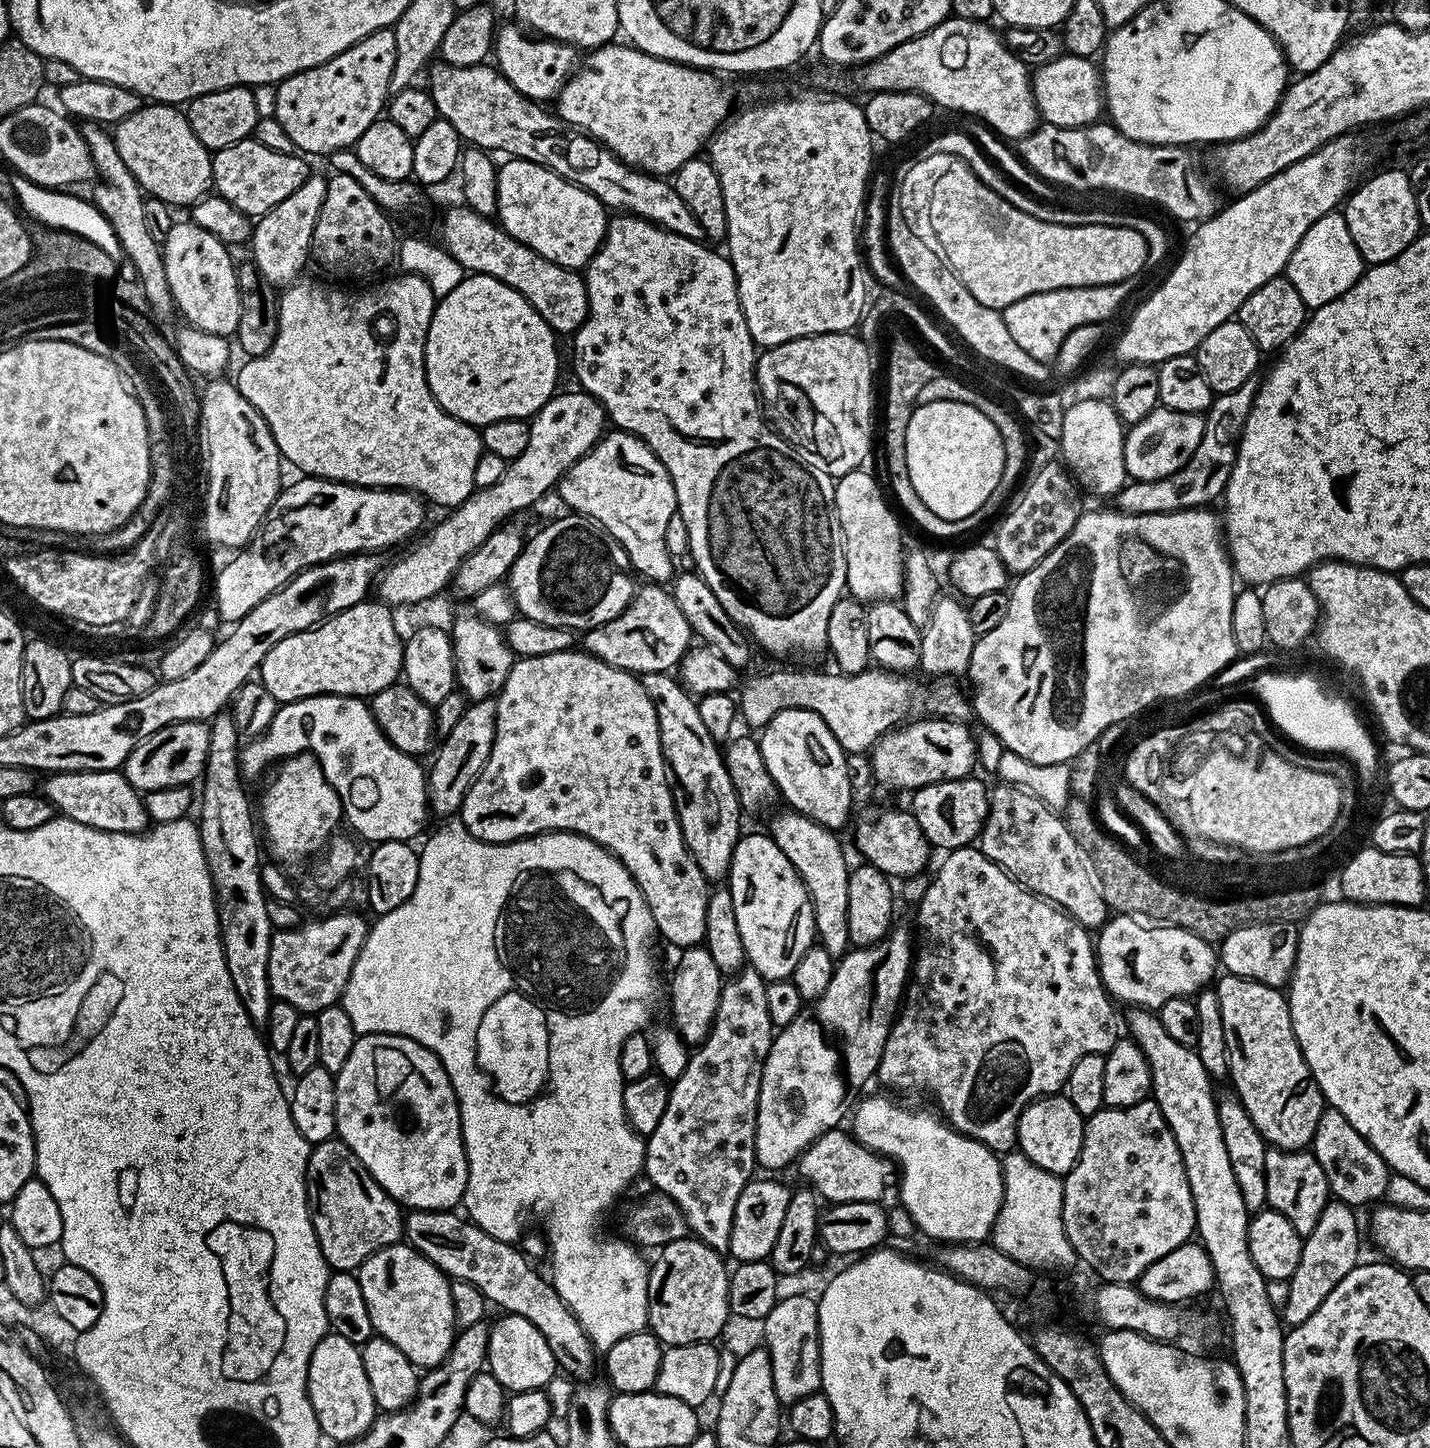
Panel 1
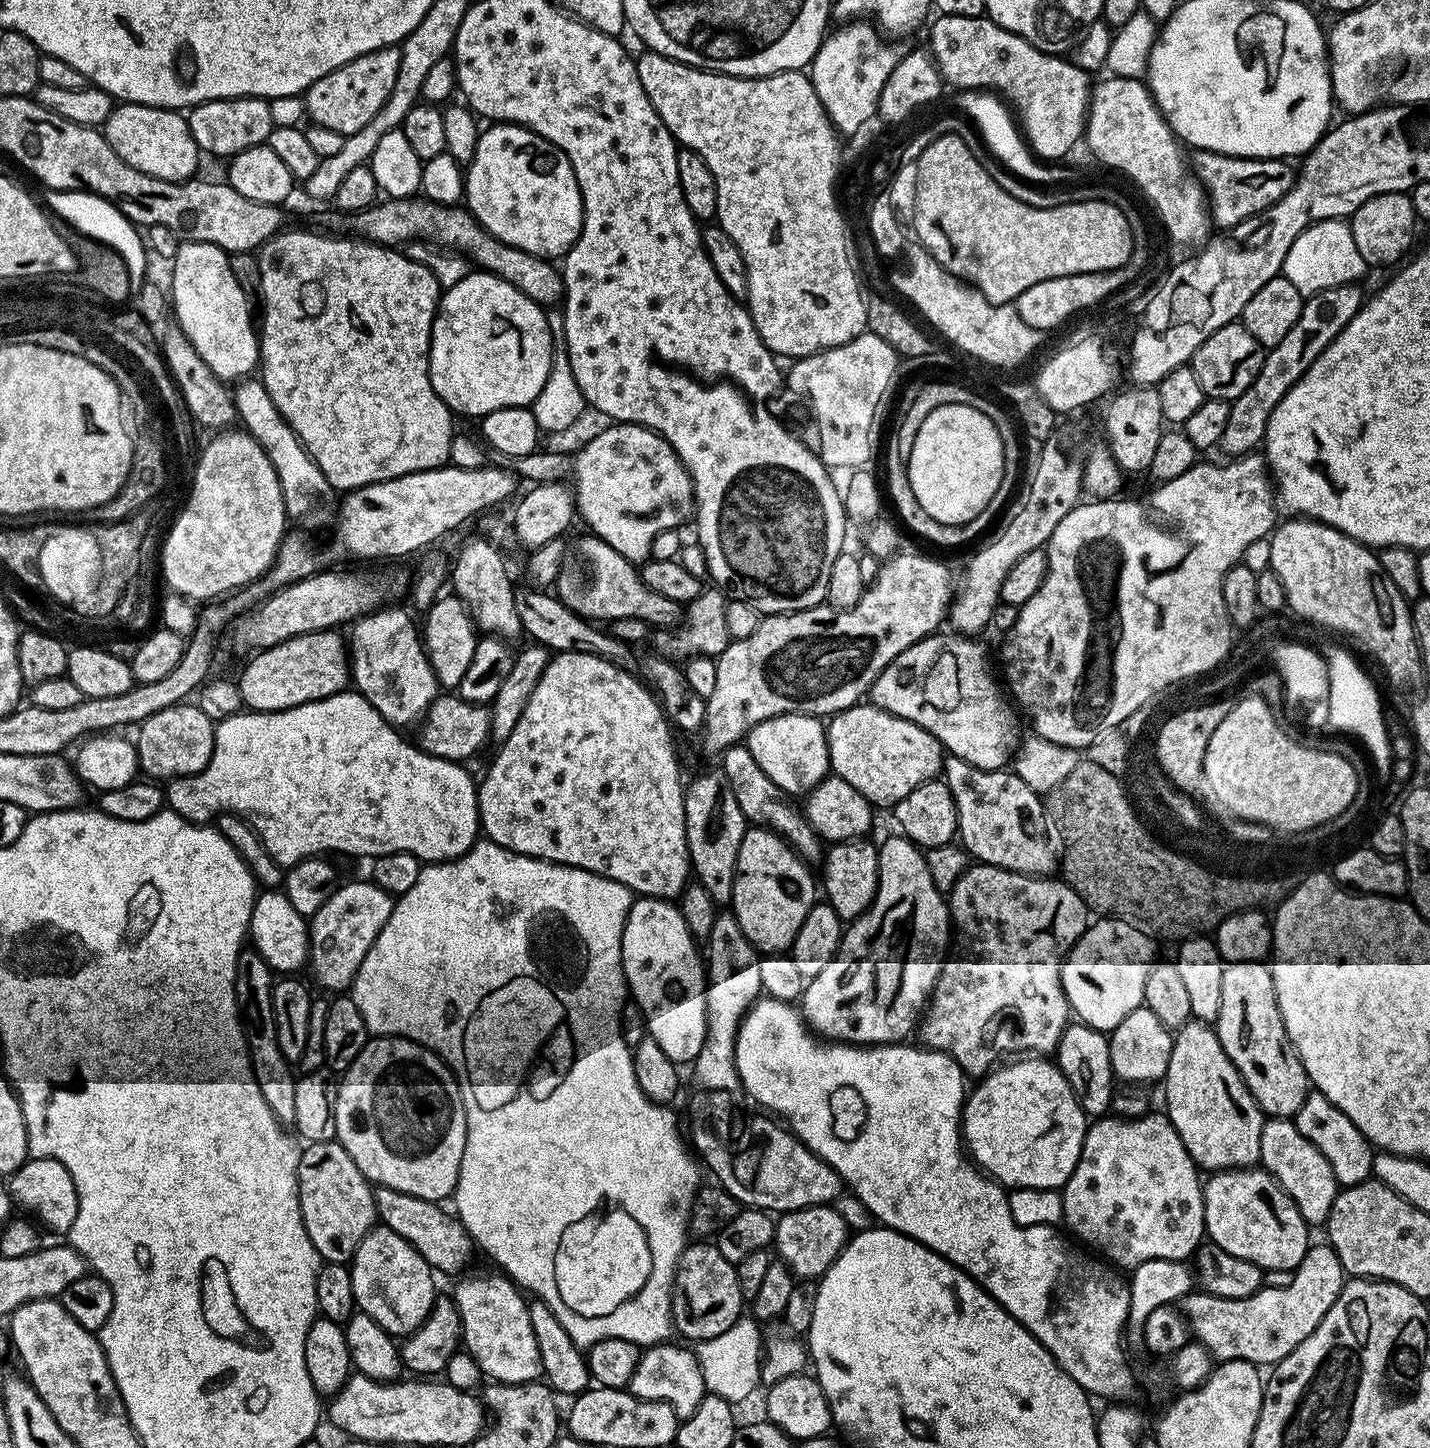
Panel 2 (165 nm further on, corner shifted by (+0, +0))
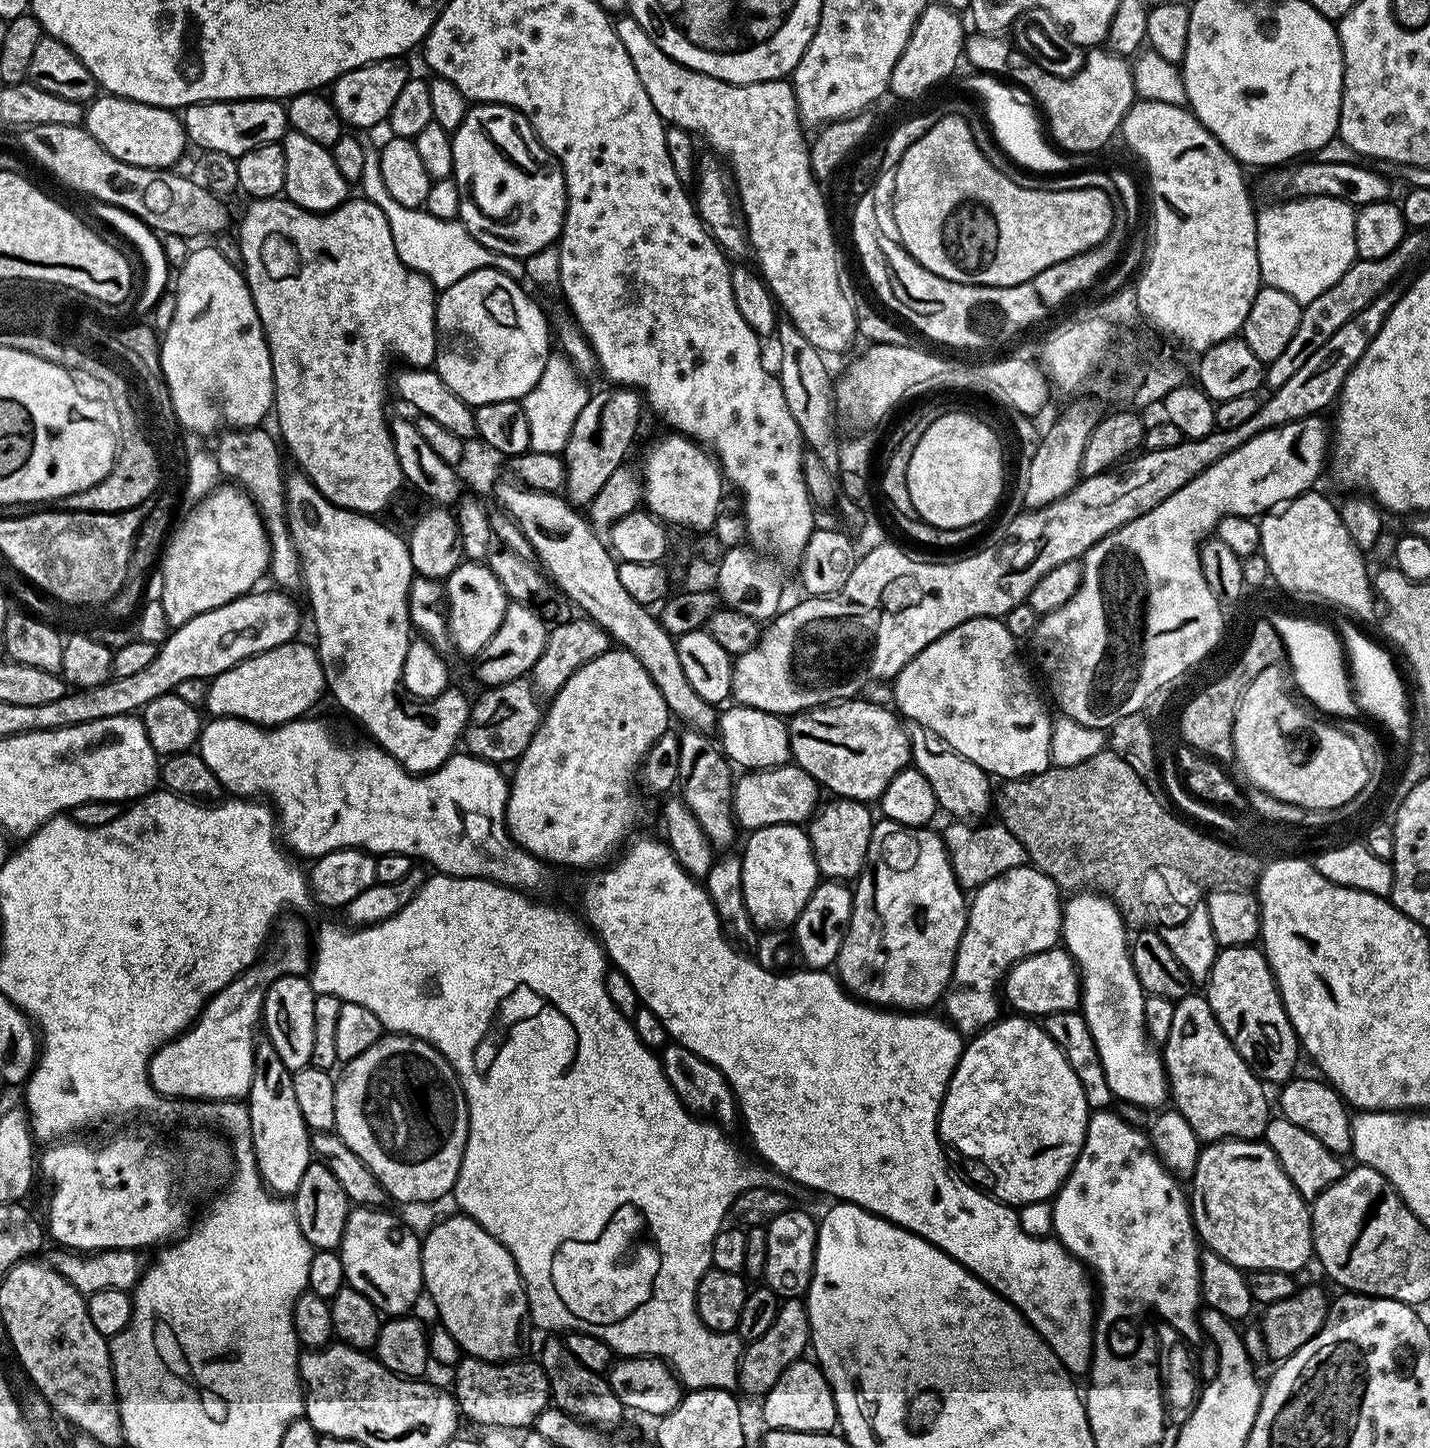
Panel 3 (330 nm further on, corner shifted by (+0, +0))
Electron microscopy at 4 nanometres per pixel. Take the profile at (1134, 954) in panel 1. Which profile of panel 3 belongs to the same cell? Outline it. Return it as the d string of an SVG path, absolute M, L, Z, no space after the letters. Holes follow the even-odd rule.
M1057 946L1027 956L1008 969L1002 981L1002 996L1013 1013L1029 1018L1043 1018L1052 1012L1071 1012L1082 1004L1080 991L1080 973L1075 960L1063 947Z

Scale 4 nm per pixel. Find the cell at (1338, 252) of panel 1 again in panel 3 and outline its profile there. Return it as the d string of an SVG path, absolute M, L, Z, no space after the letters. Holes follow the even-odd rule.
M1301 196L1299 200L1282 200L1269 203L1268 208L1259 209L1256 218L1256 241L1258 242L1258 266L1260 279L1282 294L1290 294L1299 304L1309 304L1322 290L1330 290L1342 274L1357 260L1354 226L1356 208L1345 200L1329 196Z

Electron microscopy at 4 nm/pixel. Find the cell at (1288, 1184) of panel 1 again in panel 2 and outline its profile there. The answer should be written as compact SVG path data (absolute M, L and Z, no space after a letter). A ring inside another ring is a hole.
M1265 1119L1260 1164L1278 1182L1278 1186L1294 1202L1294 1206L1298 1206L1298 1214L1302 1214L1306 1223L1310 1226L1327 1225L1338 1191L1334 1170L1330 1170L1330 1162L1326 1162L1322 1150L1318 1150L1318 1146L1314 1146L1314 1142L1306 1138L1306 1134L1298 1131L1295 1119Z

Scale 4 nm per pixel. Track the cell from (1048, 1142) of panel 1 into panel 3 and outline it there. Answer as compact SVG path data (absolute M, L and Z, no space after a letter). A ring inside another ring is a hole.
M1008 1014L984 1031L977 1032L965 1043L964 1053L961 1054L959 1062L956 1063L956 1069L948 1083L948 1093L945 1094L944 1100L940 1103L938 1131L940 1143L943 1144L945 1153L955 1161L959 1171L973 1185L979 1186L983 1191L995 1196L1003 1204L1023 1206L1039 1200L1051 1201L1060 1191L1064 1179L1072 1173L1072 1167L1076 1165L1076 1159L1080 1157L1080 1151L1084 1145L1084 1135L1088 1129L1089 1115L1090 1109L1086 1102L1086 1094L1082 1094L1082 1082L1078 1082L1078 1074L1074 1074L1074 1070L1070 1070L1070 1062L1066 1062L1060 1047L1044 1033L1043 1027L1035 1019L1023 1014Z

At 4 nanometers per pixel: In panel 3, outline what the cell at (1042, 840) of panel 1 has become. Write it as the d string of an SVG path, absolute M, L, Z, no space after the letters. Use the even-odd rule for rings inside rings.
M909 723L908 745L912 751L911 763L930 782L930 790L934 790L934 798L941 809L949 812L949 817L955 818L960 822L968 822L973 818L984 818L984 816L994 804L994 784L990 779L989 773L974 766L970 758L962 758L958 750L946 742L946 738L938 738L934 730L924 728L920 724Z

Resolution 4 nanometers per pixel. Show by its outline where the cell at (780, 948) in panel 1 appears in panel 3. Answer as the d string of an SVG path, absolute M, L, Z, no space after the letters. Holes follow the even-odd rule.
M779 824L755 829L744 844L742 862L742 894L752 923L760 930L784 930L795 925L810 894L821 879L807 831L798 824Z

